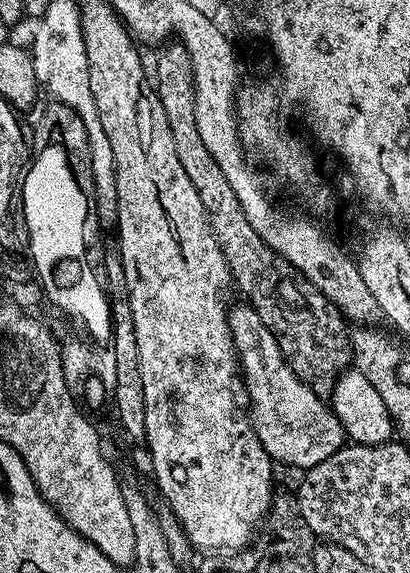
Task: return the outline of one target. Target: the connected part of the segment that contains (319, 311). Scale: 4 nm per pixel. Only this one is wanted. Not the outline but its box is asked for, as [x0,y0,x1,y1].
[154,43,352,397]

